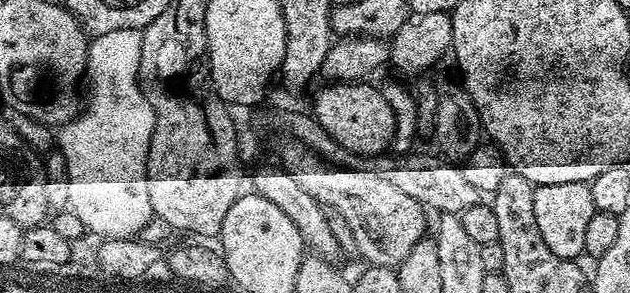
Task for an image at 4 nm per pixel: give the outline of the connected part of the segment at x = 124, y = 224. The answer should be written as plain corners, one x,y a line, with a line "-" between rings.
115,29
115,33
103,33
90,42
87,79
93,82
93,100
89,103
89,112
64,124
62,131
65,132
59,135
60,142
61,139
65,142
60,144
59,150
65,156
69,174
69,207
75,217
79,217
86,232
105,235
101,237
106,240
140,236
143,225
147,225
147,221
151,221
154,216
151,197
147,193
145,162
155,129
155,108
153,99
141,92
142,32
139,30
136,35
129,35
130,31

